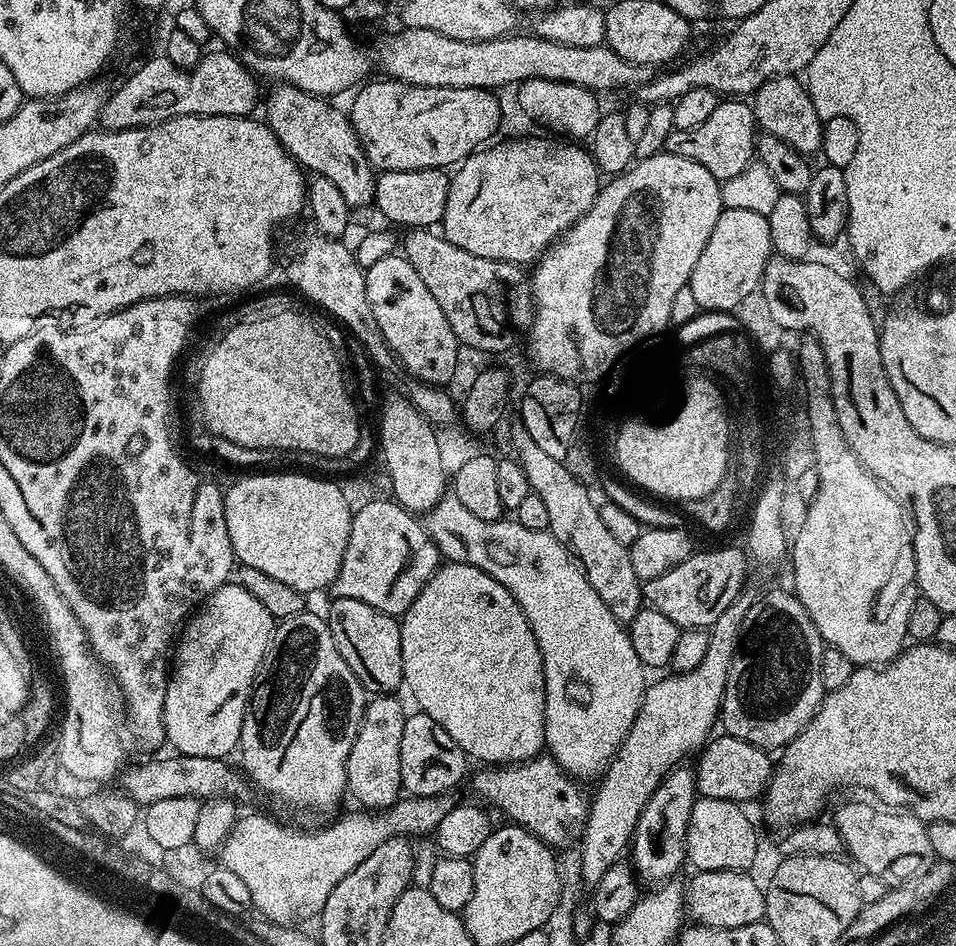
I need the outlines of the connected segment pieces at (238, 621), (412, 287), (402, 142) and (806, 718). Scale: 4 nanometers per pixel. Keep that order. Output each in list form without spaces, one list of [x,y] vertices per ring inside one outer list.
[[[235,582],[226,583],[209,593],[197,612],[185,623],[174,646],[166,698],[163,700],[165,739],[179,755],[223,759],[237,749],[248,700],[272,642],[275,625],[275,617],[262,602]]]
[[[393,254],[374,262],[364,273],[366,298],[376,311],[376,321],[384,335],[384,341],[391,346],[392,354],[406,371],[417,381],[433,386],[448,386],[456,372],[462,345],[456,339],[446,314],[434,302],[430,290],[418,278],[418,270],[410,266],[403,255]]]
[[[391,78],[379,79],[365,83],[355,93],[357,96],[353,98],[350,109],[350,119],[358,142],[377,173],[423,168],[451,169],[469,154],[487,145],[500,128],[500,104],[496,101],[495,91],[487,88],[427,88]]]
[[[776,588],[773,592],[768,592],[765,594],[757,595],[756,601],[754,602],[754,606],[750,606],[750,614],[746,614],[746,622],[742,626],[742,634],[740,635],[740,645],[738,646],[738,650],[734,654],[734,658],[732,659],[732,665],[730,666],[730,674],[728,675],[728,681],[726,682],[726,686],[724,687],[724,697],[722,698],[722,702],[720,703],[720,719],[719,723],[724,724],[723,731],[727,733],[729,736],[733,736],[734,738],[742,738],[742,742],[750,742],[754,746],[758,746],[759,748],[765,750],[773,750],[772,748],[776,748],[775,750],[782,750],[785,746],[788,745],[794,738],[798,738],[798,734],[802,734],[802,730],[806,725],[808,725],[813,718],[816,716],[816,712],[820,708],[820,704],[823,702],[824,697],[826,695],[824,691],[824,683],[822,682],[822,658],[824,657],[825,643],[824,640],[818,634],[818,630],[814,626],[814,622],[810,618],[810,614],[806,614],[806,606],[802,606],[802,602],[796,597],[795,591],[787,590],[788,592],[783,592],[782,589]]]

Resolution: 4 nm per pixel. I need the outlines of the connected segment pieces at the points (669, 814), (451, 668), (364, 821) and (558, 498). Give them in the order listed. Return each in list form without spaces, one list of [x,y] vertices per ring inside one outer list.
[[[677,766],[667,772],[663,782],[650,794],[650,802],[642,810],[638,818],[636,833],[630,841],[630,863],[639,879],[648,886],[659,886],[675,877],[680,867],[685,867],[688,851],[686,850],[686,830],[690,826],[690,810],[694,810],[694,802],[698,799],[696,790],[696,774],[691,767]]]
[[[441,563],[436,573],[422,586],[418,598],[414,598],[412,605],[404,611],[399,625],[400,637],[402,638],[404,684],[412,691],[412,696],[416,699],[415,707],[419,711],[425,712],[430,718],[434,718],[434,722],[438,722],[438,726],[442,726],[442,730],[446,730],[446,734],[450,734],[450,738],[454,738],[454,742],[458,742],[458,746],[464,751],[465,756],[473,761],[481,760],[479,763],[484,766],[503,766],[505,764],[518,764],[541,755],[542,749],[545,747],[544,659],[538,650],[538,642],[534,638],[526,614],[520,608],[514,594],[510,594],[510,590],[506,590],[506,586],[502,586],[502,582],[490,578],[490,574],[478,570],[472,564]]]
[[[444,792],[442,795],[426,795],[426,796],[402,796],[395,801],[388,809],[375,812],[372,810],[355,810],[349,816],[344,816],[340,821],[337,822],[333,828],[324,828],[320,833],[315,836],[312,832],[294,832],[290,828],[283,828],[282,825],[276,821],[271,820],[268,816],[244,816],[241,815],[237,819],[236,824],[232,827],[232,833],[227,836],[224,840],[223,848],[219,849],[218,856],[221,856],[223,867],[234,870],[234,874],[238,874],[238,878],[242,878],[242,882],[246,882],[246,886],[250,890],[250,898],[252,899],[252,907],[263,919],[272,920],[274,923],[295,925],[299,916],[312,916],[312,918],[319,917],[320,912],[324,908],[326,898],[330,898],[330,890],[334,890],[334,886],[338,886],[338,882],[342,882],[342,878],[346,878],[346,874],[350,874],[350,870],[356,870],[362,862],[370,858],[370,855],[374,854],[374,850],[386,842],[389,838],[394,836],[410,837],[420,836],[422,834],[431,835],[435,833],[438,823],[442,822],[442,819],[446,818],[450,811],[456,808],[458,798],[456,794],[451,792]]]
[[[513,423],[512,448],[514,459],[522,466],[532,491],[537,492],[546,506],[546,514],[550,517],[548,531],[552,537],[567,548],[577,564],[584,570],[585,578],[594,586],[598,598],[606,602],[606,610],[614,614],[621,622],[631,622],[642,607],[642,582],[638,574],[634,574],[634,566],[630,563],[628,545],[617,542],[606,530],[600,517],[597,501],[592,501],[589,485],[578,482],[570,470],[566,470],[564,461],[550,458],[530,438],[523,424]]]

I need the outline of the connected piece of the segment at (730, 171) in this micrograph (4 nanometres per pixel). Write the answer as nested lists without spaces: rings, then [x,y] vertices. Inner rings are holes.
[[[724,98],[714,114],[710,114],[710,118],[702,122],[702,126],[694,126],[694,130],[674,128],[665,140],[663,151],[690,158],[698,162],[698,166],[706,166],[706,170],[710,170],[716,180],[723,182],[742,174],[742,170],[753,163],[757,139],[758,125],[751,103],[744,98]]]

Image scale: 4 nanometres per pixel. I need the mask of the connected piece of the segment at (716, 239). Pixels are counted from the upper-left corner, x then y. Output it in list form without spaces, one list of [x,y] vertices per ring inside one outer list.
[[[725,208],[718,222],[714,222],[714,231],[710,234],[710,239],[706,242],[702,254],[698,254],[698,262],[694,262],[694,274],[690,274],[687,287],[694,290],[694,299],[698,301],[698,306],[703,311],[733,313],[738,302],[742,301],[746,294],[759,289],[766,266],[773,256],[768,218],[754,210]]]

